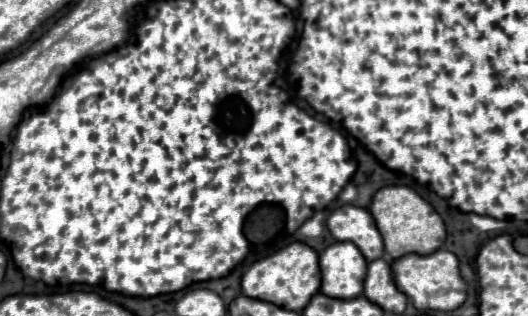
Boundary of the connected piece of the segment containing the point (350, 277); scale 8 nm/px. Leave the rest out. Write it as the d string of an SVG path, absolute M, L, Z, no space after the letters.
M334 243L320 253L320 291L328 297L358 297L366 277L366 259L354 243Z

